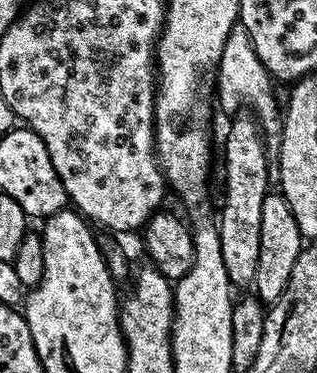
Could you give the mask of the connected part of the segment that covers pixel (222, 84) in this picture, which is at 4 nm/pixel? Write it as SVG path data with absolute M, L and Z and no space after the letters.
M240 25L233 28L233 34L229 35L227 45L223 45L223 57L217 64L215 80L217 79L217 99L227 106L233 107L236 103L246 103L248 110L252 112L262 132L269 137L280 136L282 116L279 114L279 103L273 96L274 80L269 71L259 61L259 57L253 48L253 42L249 39L247 29Z

